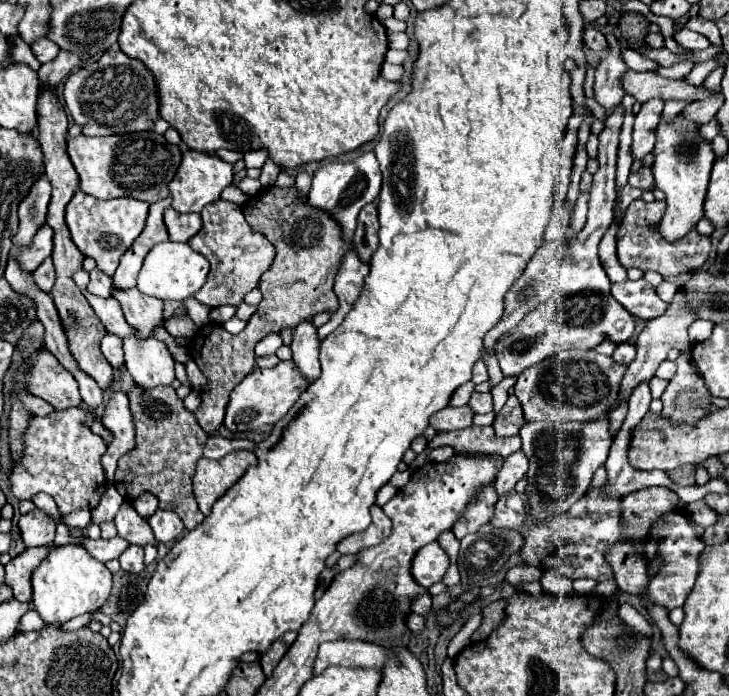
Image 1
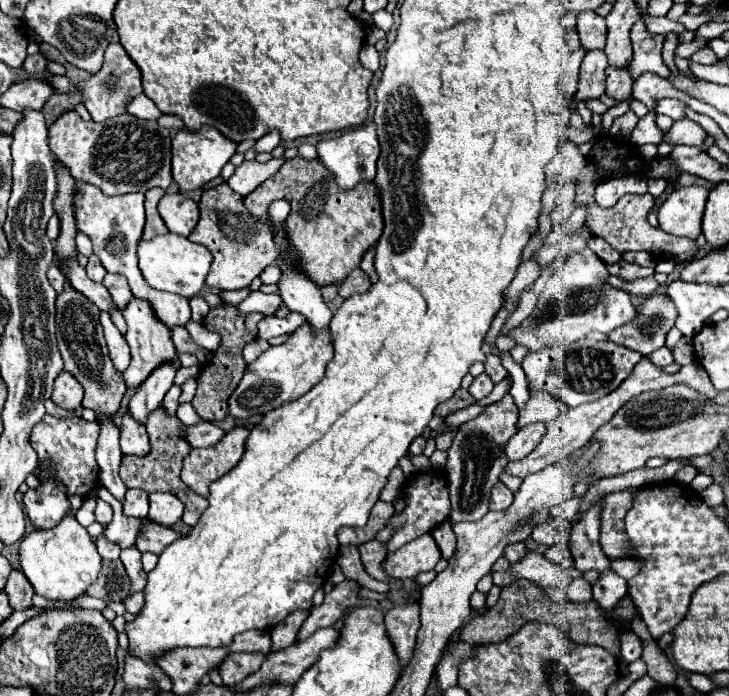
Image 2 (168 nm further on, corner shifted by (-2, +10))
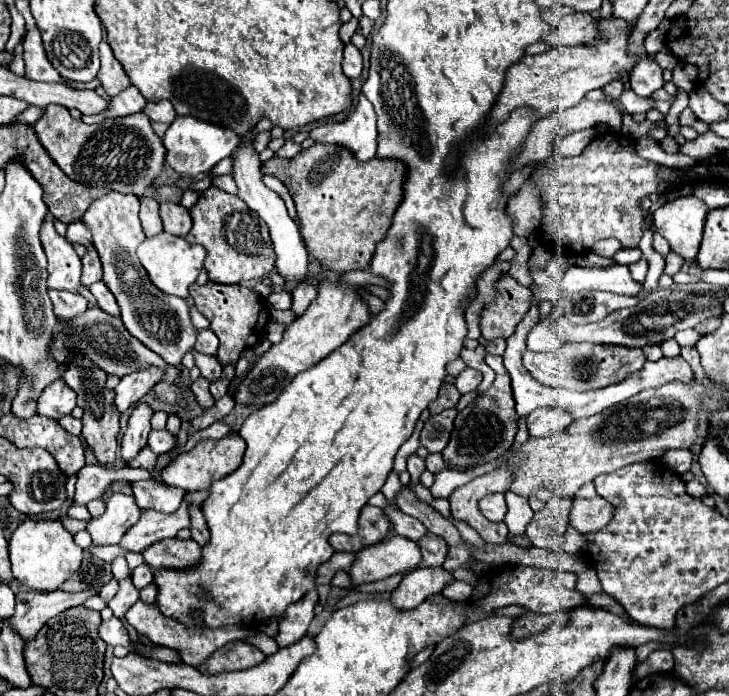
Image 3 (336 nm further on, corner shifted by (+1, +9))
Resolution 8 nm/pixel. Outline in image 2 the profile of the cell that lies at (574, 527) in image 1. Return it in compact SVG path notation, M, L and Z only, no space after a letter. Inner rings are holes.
M498 482L492 488L492 498L490 498L490 510L506 510L514 500L514 494L510 488L506 488L502 482Z

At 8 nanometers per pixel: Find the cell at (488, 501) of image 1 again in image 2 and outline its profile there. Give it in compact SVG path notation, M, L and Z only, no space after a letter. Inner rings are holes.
M506 394L500 402L486 406L484 414L462 424L448 450L448 482L452 490L452 518L450 522L476 522L488 512L490 490L504 472L504 446L516 434L518 410L514 398Z

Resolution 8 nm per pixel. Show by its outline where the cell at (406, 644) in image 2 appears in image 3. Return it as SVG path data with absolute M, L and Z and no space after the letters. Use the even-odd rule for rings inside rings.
M441 567L409 571L407 575L403 575L399 587L391 593L391 601L399 609L413 609L421 605L429 595L441 593L449 581L453 581L453 577Z

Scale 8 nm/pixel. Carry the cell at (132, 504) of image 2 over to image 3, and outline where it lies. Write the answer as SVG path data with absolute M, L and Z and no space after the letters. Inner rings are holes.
M115 493L109 499L109 507L97 519L91 519L85 531L91 535L95 547L99 545L117 545L121 537L129 531L133 523L137 523L141 509L137 507L131 495Z

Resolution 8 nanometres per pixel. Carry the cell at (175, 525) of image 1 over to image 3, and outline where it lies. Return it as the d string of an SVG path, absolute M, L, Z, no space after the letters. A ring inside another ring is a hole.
M145 479L131 483L133 497L141 509L153 509L161 513L173 513L181 505L185 491L181 487L165 485L157 479Z

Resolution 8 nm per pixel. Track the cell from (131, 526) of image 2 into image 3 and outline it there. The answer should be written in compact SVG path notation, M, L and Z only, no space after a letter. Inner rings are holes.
M187 491L181 507L175 513L157 513L157 511L143 511L141 519L125 533L119 547L125 551L145 551L149 545L175 537L179 529L189 527L189 507L201 505L209 497L207 491Z

